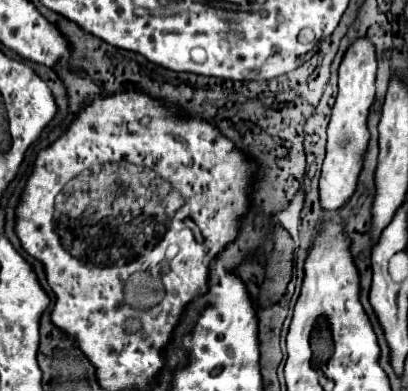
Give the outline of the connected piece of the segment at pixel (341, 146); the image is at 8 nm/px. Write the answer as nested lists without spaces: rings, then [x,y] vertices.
[[[359,38],[347,50],[339,68],[339,96],[333,106],[331,122],[327,128],[327,154],[319,178],[319,204],[325,212],[343,208],[355,194],[357,178],[363,168],[363,156],[369,144],[367,116],[375,98],[375,72],[377,58],[375,48],[367,38]]]

